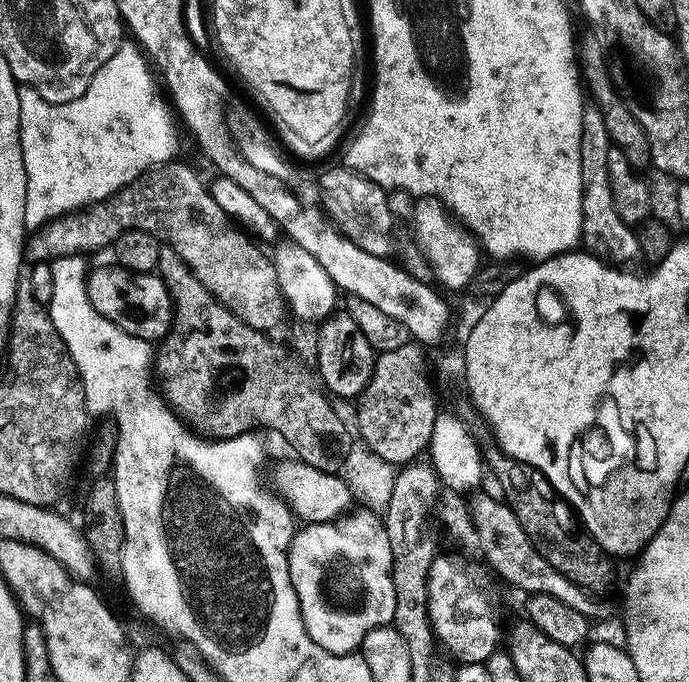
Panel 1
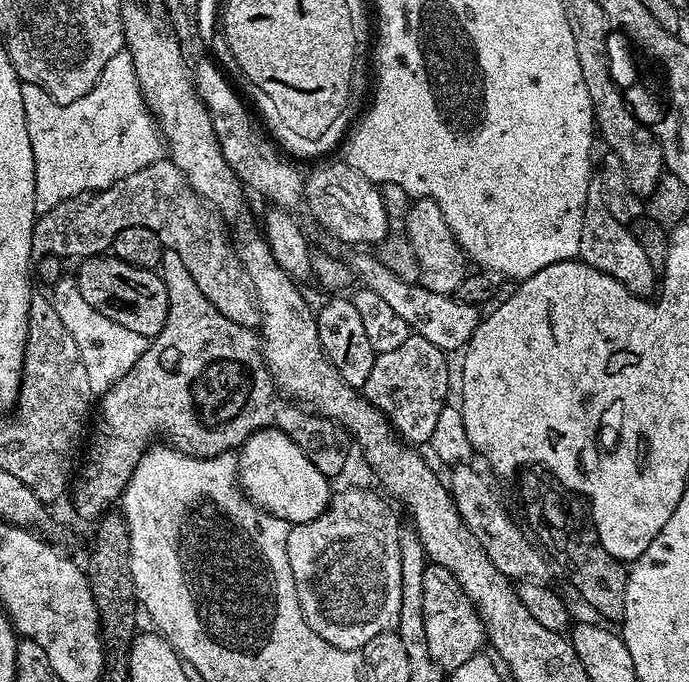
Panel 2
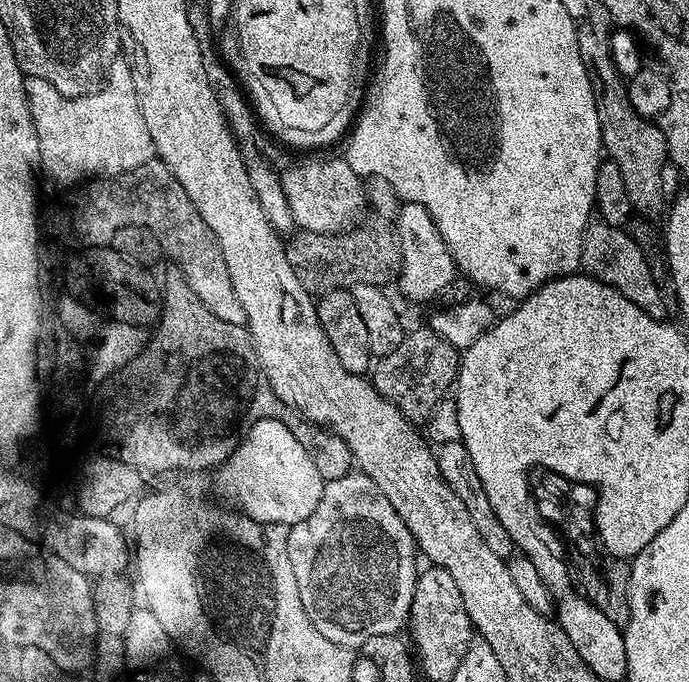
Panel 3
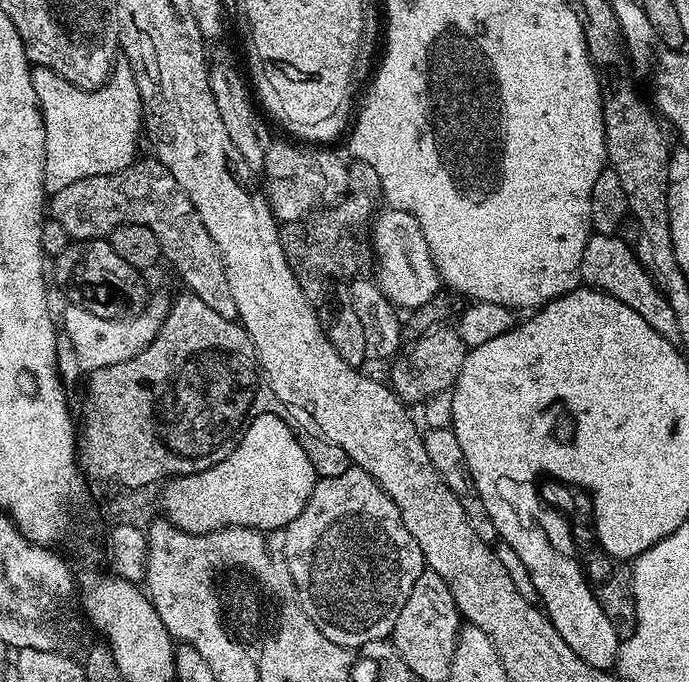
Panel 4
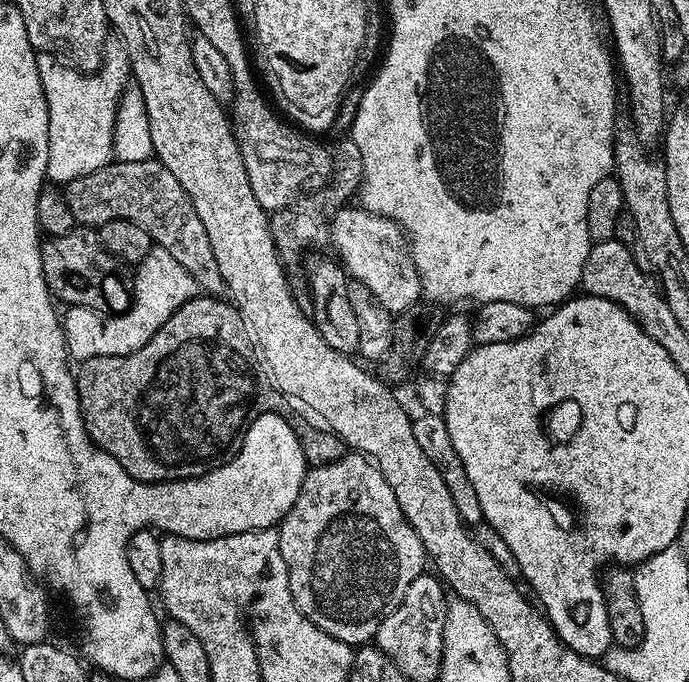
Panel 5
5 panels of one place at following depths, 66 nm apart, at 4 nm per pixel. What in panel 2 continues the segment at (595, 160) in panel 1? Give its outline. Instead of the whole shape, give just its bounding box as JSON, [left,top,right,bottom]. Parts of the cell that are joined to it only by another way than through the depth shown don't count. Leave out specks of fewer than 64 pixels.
[579,182,657,298]

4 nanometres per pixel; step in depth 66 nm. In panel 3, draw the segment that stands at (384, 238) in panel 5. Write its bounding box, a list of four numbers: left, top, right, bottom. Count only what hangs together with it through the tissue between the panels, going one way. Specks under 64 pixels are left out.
[394,203,458,301]

